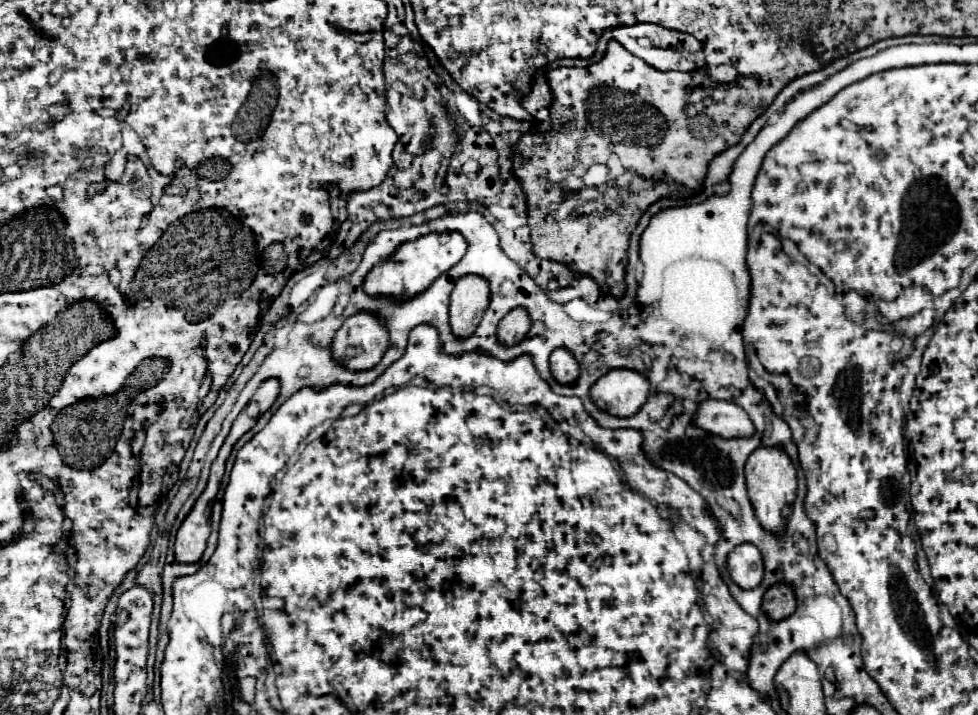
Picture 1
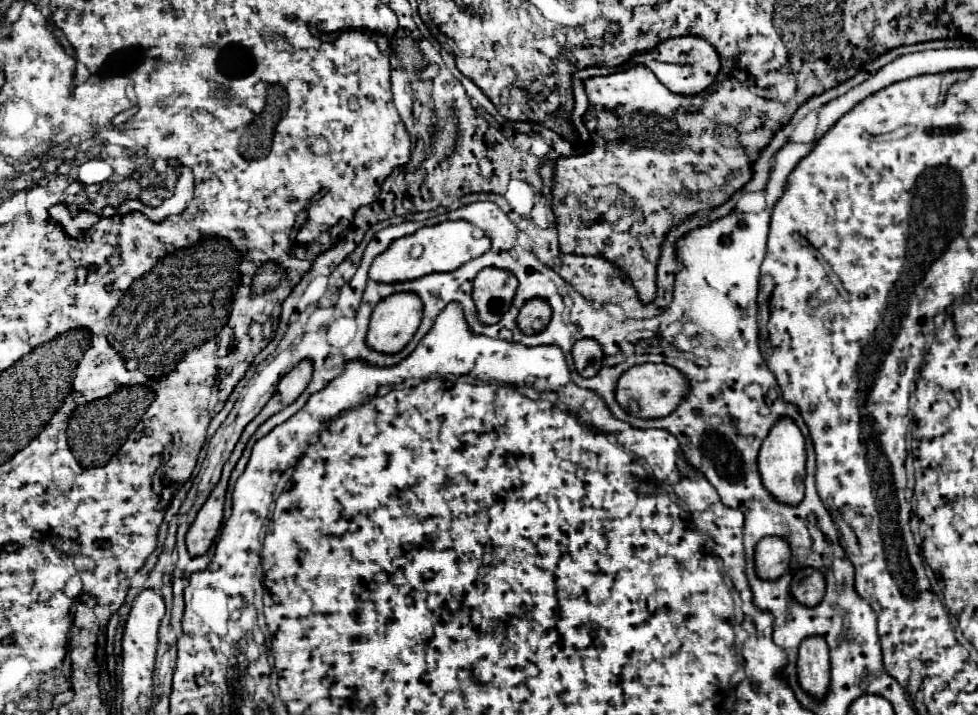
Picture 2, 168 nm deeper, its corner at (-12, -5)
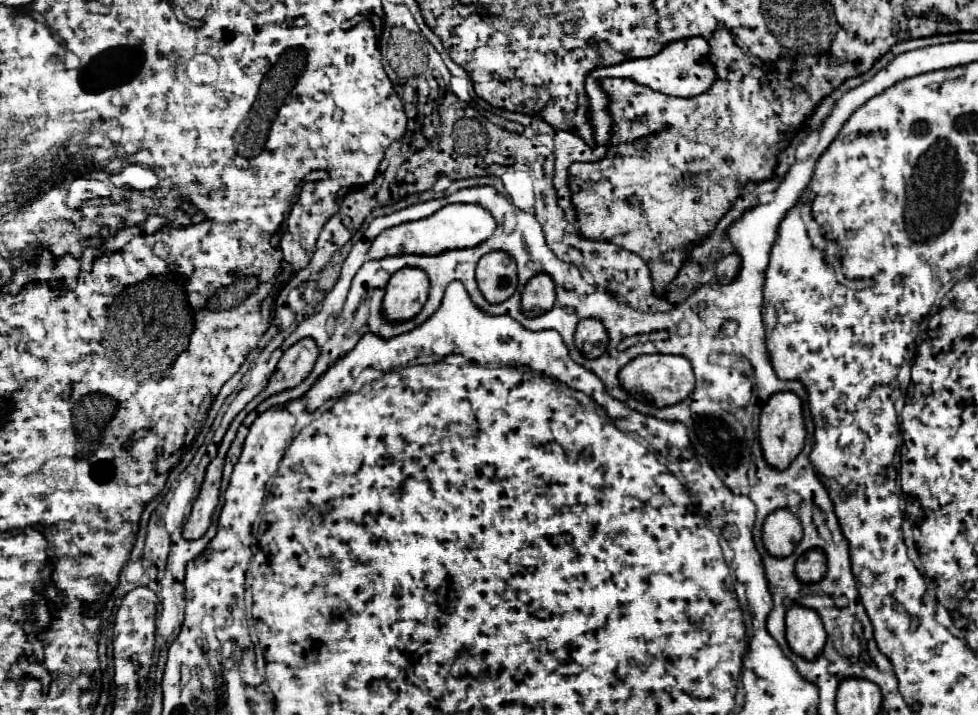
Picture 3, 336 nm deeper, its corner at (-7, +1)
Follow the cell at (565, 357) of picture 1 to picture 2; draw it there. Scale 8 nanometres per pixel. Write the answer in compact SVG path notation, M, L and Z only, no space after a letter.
M579 339L573 345L573 359L575 367L583 377L593 377L601 369L603 349L595 339Z

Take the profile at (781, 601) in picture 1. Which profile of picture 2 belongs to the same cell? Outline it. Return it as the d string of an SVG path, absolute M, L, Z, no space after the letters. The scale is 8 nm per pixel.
M813 567L797 569L797 573L793 575L793 581L791 581L791 593L797 601L801 601L803 605L809 605L809 607L821 603L821 599L825 595L823 573Z

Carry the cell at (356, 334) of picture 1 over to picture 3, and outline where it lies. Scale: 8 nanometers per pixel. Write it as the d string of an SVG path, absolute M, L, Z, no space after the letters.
M404 267L386 285L382 311L392 323L402 323L420 313L428 299L428 277L422 269Z

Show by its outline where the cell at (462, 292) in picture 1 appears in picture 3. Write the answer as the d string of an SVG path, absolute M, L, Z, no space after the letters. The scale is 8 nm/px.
M502 251L484 255L476 265L476 281L488 303L506 301L518 287L514 259Z

